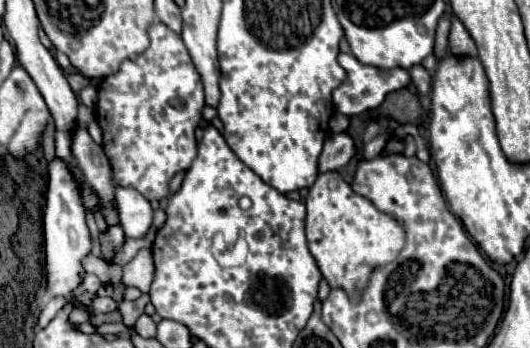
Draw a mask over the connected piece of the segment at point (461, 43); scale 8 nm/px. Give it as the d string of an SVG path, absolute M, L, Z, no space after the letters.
M455 18L451 22L451 32L449 32L449 52L451 54L473 54L477 56L477 48L465 26Z

